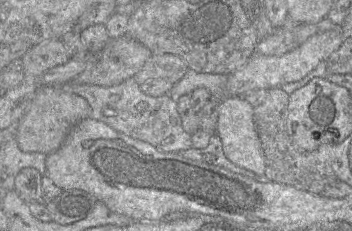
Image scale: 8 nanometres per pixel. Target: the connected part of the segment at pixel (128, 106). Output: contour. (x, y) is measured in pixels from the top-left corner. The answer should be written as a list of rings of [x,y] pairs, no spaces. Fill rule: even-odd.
[[[134,77],[109,87],[70,82],[61,85],[61,88],[85,98],[91,107],[91,118],[117,132],[147,142],[162,152],[179,152],[192,148],[191,135],[182,127],[177,102],[170,95],[153,97],[145,94]]]

